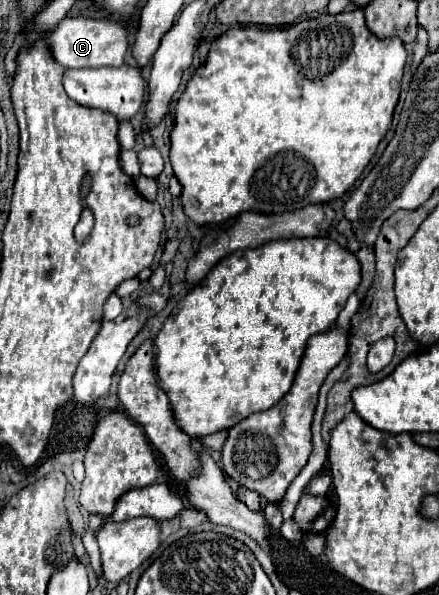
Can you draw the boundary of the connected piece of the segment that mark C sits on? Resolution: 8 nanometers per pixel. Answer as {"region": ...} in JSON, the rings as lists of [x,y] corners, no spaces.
{"region":[[[62,18],[46,38],[52,58],[64,68],[102,68],[122,66],[128,50],[126,30],[118,22],[92,20],[92,18]]]}

